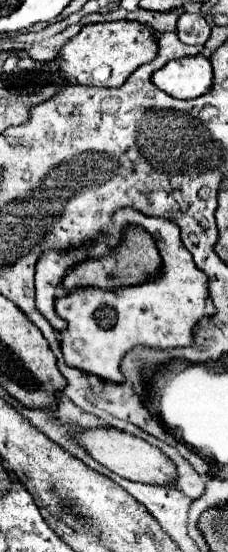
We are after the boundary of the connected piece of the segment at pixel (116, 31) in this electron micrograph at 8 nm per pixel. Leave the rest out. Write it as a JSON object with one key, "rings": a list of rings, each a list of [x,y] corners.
{"rings":[[[115,21],[115,23],[95,23],[95,25],[85,25],[81,29],[81,33],[77,37],[73,37],[69,41],[67,47],[61,49],[57,61],[59,67],[65,75],[67,81],[75,81],[79,85],[97,85],[97,87],[119,87],[127,81],[127,77],[141,65],[153,61],[159,53],[159,45],[157,45],[157,37],[155,31],[151,31],[147,25],[139,23],[139,21]]]}

